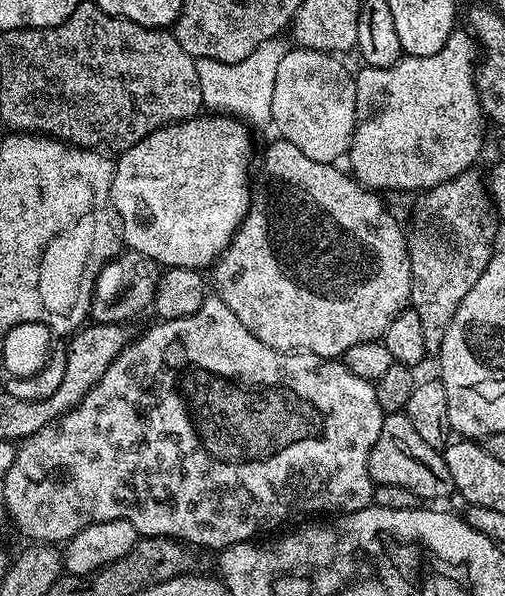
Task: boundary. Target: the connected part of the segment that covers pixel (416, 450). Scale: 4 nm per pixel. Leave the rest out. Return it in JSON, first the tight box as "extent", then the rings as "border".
{"extent":[369,411,455,502],"border":[[[404,411],[386,415],[379,438],[375,438],[375,446],[371,446],[369,473],[374,485],[403,486],[414,492],[421,502],[445,500],[455,492],[451,470],[447,470],[444,455],[419,436],[419,431],[415,430]]]}

